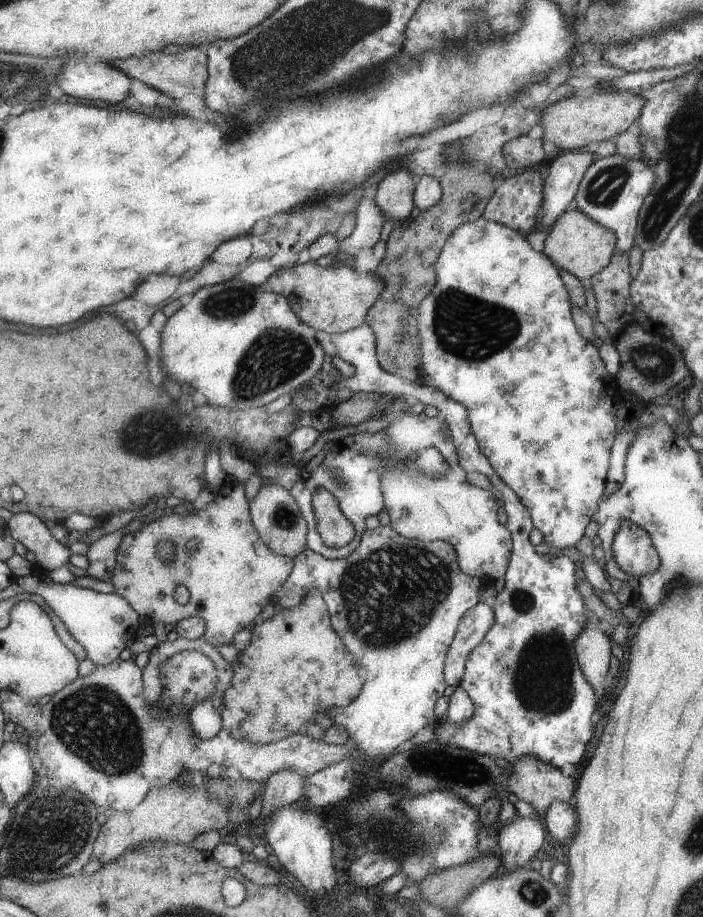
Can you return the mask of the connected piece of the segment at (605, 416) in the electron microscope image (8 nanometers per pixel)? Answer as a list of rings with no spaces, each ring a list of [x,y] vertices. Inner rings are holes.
[[[483,217],[459,225],[445,240],[443,248],[434,264],[435,286],[421,299],[416,312],[416,325],[420,338],[421,378],[420,383],[427,387],[442,390],[442,394],[452,401],[460,402],[467,409],[467,418],[479,447],[480,453],[491,465],[493,472],[517,495],[521,504],[528,510],[533,528],[542,534],[542,540],[556,549],[575,546],[583,536],[583,528],[589,516],[598,510],[599,496],[603,482],[607,478],[608,456],[611,454],[611,440],[615,438],[615,410],[620,409],[624,396],[617,389],[615,376],[609,376],[597,354],[597,347],[581,338],[575,321],[572,319],[572,301],[567,298],[568,289],[563,286],[563,278],[555,266],[541,251],[535,252],[525,237],[508,226],[485,220]]]

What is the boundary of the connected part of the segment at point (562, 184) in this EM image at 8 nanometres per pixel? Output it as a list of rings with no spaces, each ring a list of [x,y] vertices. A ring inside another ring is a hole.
[[[587,147],[574,151],[560,152],[551,162],[548,168],[549,172],[546,179],[543,181],[542,190],[542,206],[538,211],[538,218],[536,219],[536,228],[534,232],[543,231],[548,228],[553,222],[557,220],[555,216],[565,212],[567,206],[572,204],[575,193],[578,189],[579,181],[583,176],[587,167],[593,160],[593,147]]]

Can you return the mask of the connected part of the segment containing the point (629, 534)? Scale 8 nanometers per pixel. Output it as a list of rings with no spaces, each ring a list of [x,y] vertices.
[[[631,521],[620,522],[619,530],[613,537],[610,549],[617,566],[631,576],[648,575],[658,567],[658,554],[649,535]]]

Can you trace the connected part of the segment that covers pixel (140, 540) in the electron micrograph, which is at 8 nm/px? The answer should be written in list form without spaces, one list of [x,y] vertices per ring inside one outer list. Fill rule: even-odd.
[[[230,478],[220,485],[213,501],[207,503],[203,509],[186,515],[171,508],[165,509],[157,519],[139,527],[133,533],[125,533],[118,550],[115,574],[110,580],[114,587],[115,576],[125,576],[125,600],[150,624],[175,624],[185,617],[202,618],[207,625],[205,640],[215,648],[231,643],[235,632],[251,626],[253,618],[263,607],[274,602],[274,592],[288,577],[293,566],[292,558],[271,552],[253,528],[248,500],[243,493],[244,483]],[[192,538],[197,541],[197,547],[195,553],[189,556],[185,552],[185,544]],[[169,540],[175,541],[176,554],[175,558],[164,561],[158,557],[158,544]],[[179,584],[185,586],[189,593],[187,603],[183,605],[175,602],[172,596],[173,589]]]

